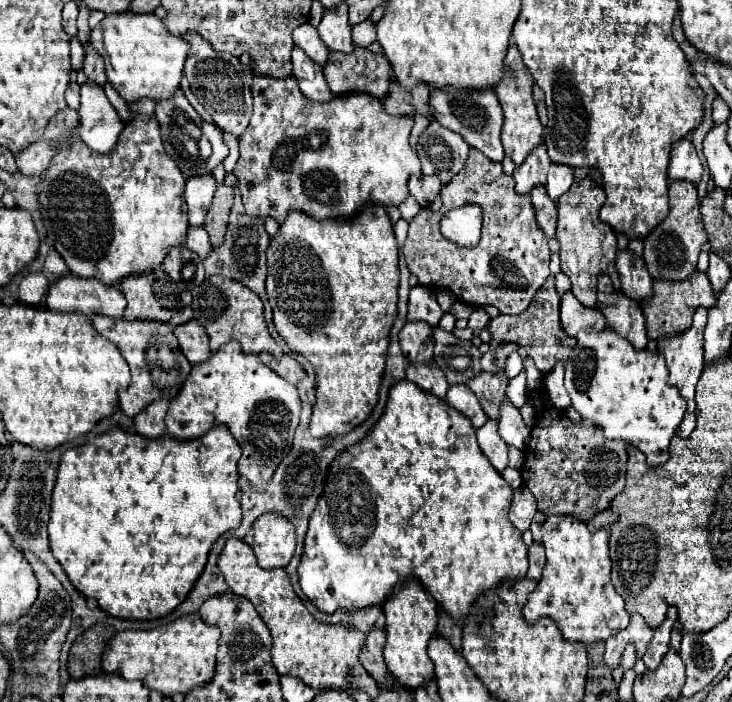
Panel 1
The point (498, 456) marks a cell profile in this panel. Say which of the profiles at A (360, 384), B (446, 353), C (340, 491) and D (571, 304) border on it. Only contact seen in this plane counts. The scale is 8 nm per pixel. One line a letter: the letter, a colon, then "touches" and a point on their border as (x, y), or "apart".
A: apart
B: apart
C: touches (483, 453)
D: apart

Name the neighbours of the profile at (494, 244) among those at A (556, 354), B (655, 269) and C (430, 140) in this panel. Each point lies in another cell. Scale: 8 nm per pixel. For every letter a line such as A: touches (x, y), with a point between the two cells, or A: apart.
A: touches (530, 301)
B: apart
C: touches (461, 170)

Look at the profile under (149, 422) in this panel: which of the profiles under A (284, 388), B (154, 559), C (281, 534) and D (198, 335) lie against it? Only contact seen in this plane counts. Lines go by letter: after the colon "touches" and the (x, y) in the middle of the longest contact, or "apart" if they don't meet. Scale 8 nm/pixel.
A: touches (164, 418)
B: touches (147, 437)
C: apart
D: apart

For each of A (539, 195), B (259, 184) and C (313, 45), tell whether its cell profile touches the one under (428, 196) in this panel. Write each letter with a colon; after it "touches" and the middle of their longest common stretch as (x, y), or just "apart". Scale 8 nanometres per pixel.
A: apart
B: touches (409, 180)
C: apart

